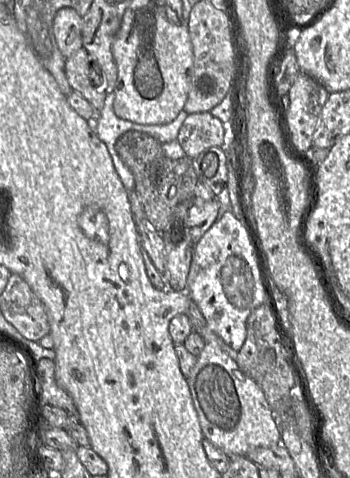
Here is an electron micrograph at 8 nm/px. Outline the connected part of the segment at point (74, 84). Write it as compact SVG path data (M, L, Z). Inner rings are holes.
M82 47L66 59L65 71L72 90L84 97L98 113L104 106L106 93L105 89L97 90L91 83L91 62L88 52Z

